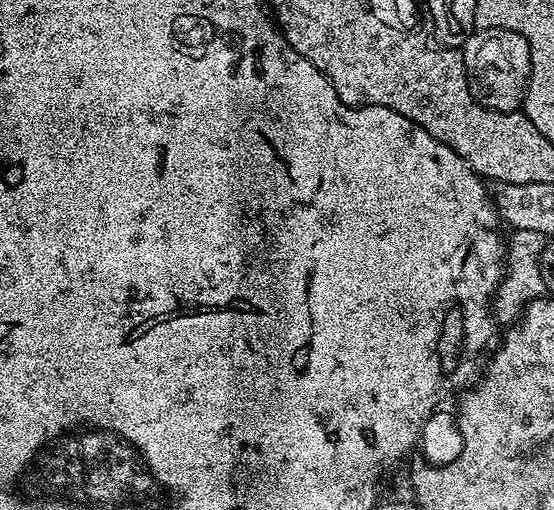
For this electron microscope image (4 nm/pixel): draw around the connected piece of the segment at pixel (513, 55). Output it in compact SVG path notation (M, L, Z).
M505 28L477 29L465 40L464 67L472 93L481 105L504 113L518 112L529 92L531 63L530 45L523 35Z

